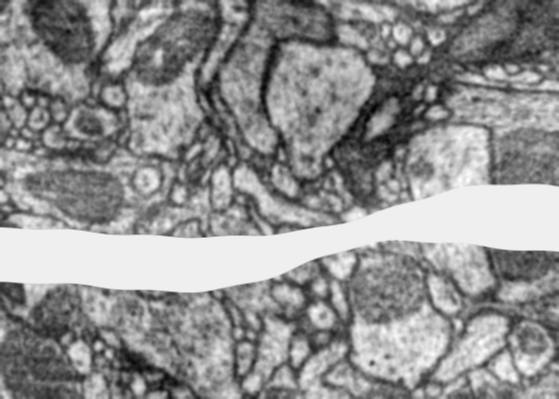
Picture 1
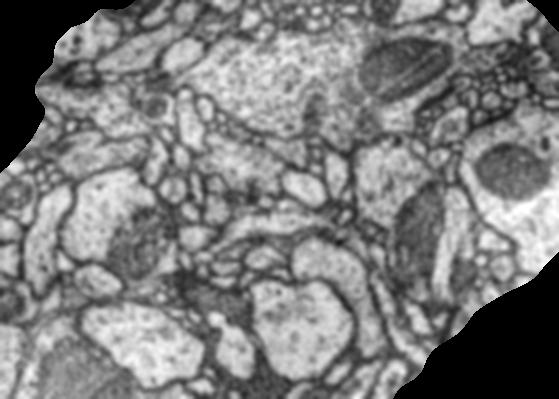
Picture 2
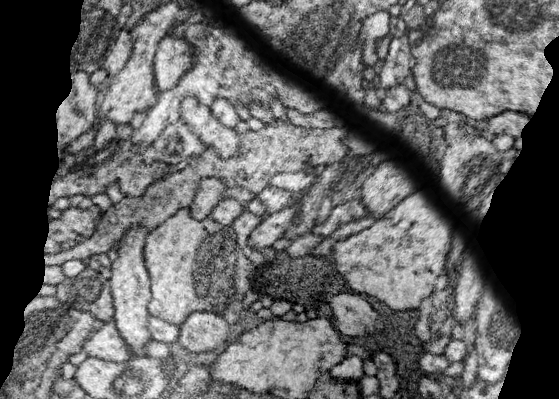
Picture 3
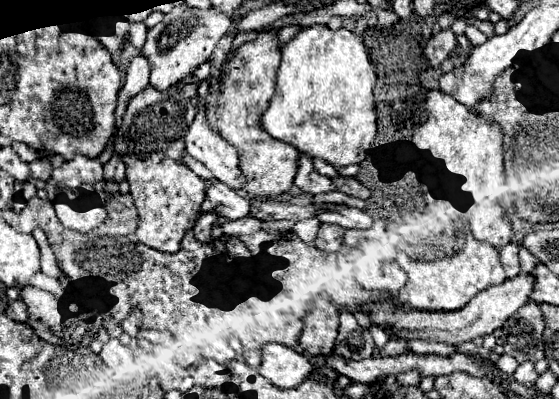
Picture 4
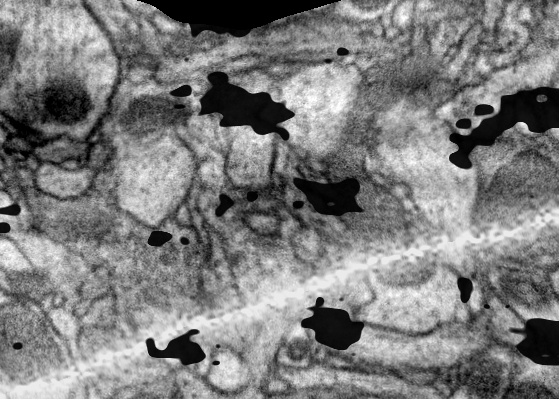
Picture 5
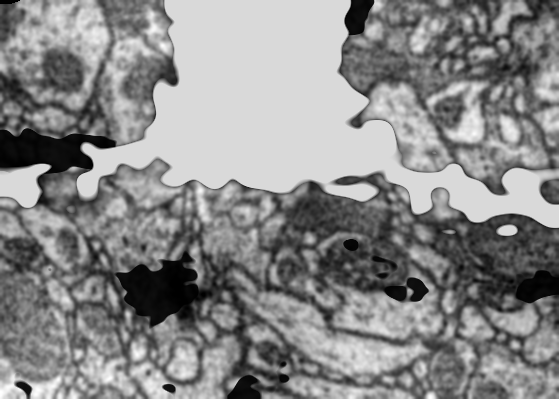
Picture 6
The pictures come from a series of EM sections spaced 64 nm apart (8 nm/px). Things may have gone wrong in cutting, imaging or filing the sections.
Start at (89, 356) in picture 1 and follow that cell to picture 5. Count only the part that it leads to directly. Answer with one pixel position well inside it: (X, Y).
(66, 323)

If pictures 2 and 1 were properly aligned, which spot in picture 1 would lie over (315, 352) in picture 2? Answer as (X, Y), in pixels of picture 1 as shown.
(331, 62)

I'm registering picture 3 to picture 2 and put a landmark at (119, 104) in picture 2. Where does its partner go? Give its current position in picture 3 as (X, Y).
(132, 161)

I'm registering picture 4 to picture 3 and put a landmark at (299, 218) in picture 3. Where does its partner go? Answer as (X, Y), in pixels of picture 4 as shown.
(334, 211)

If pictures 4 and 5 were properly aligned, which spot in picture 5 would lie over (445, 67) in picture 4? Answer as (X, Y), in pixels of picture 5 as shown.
(445, 98)

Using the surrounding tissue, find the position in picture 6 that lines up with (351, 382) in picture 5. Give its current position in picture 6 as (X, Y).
(343, 395)

